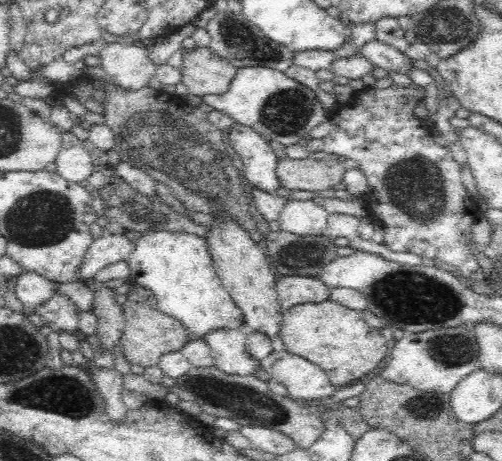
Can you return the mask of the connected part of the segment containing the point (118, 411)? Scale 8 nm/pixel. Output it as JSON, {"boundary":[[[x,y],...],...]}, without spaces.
{"boundary":[[[89,367],[89,377],[95,383],[99,394],[105,398],[105,411],[108,417],[118,422],[123,419],[123,413],[127,411],[122,401],[124,390],[124,375],[118,370],[105,369],[104,367]]]}

